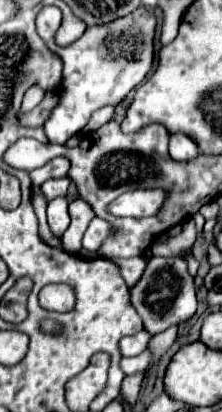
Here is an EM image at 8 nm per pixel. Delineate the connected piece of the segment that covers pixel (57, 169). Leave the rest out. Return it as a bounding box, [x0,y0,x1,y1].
[30,157,70,187]

